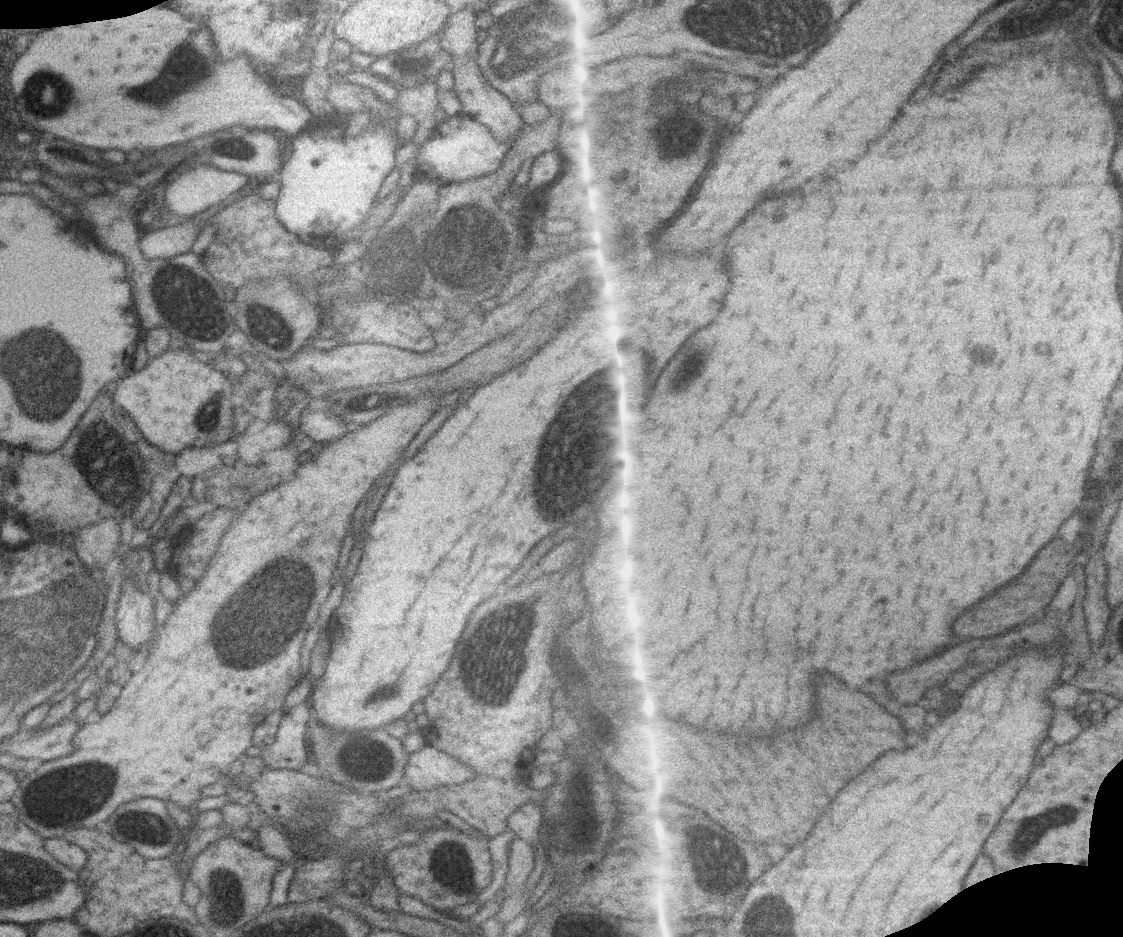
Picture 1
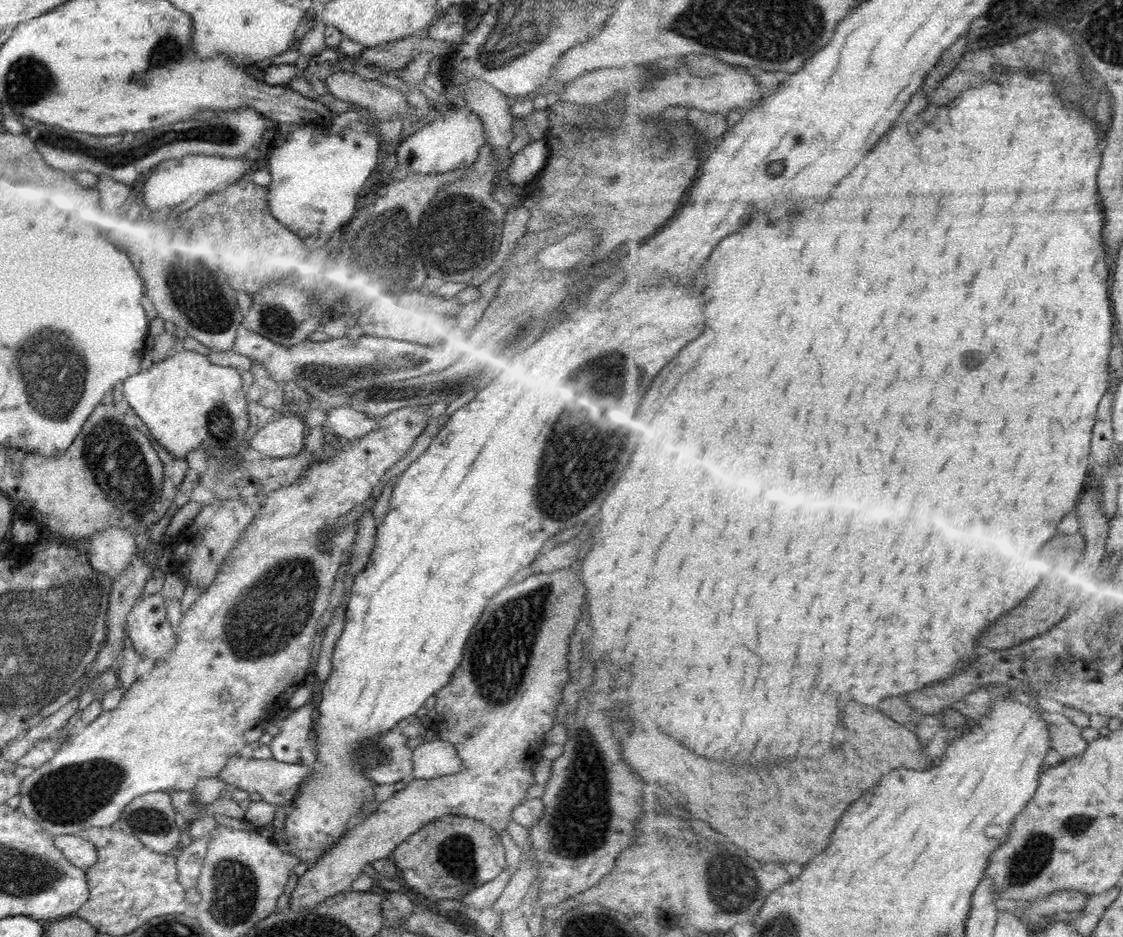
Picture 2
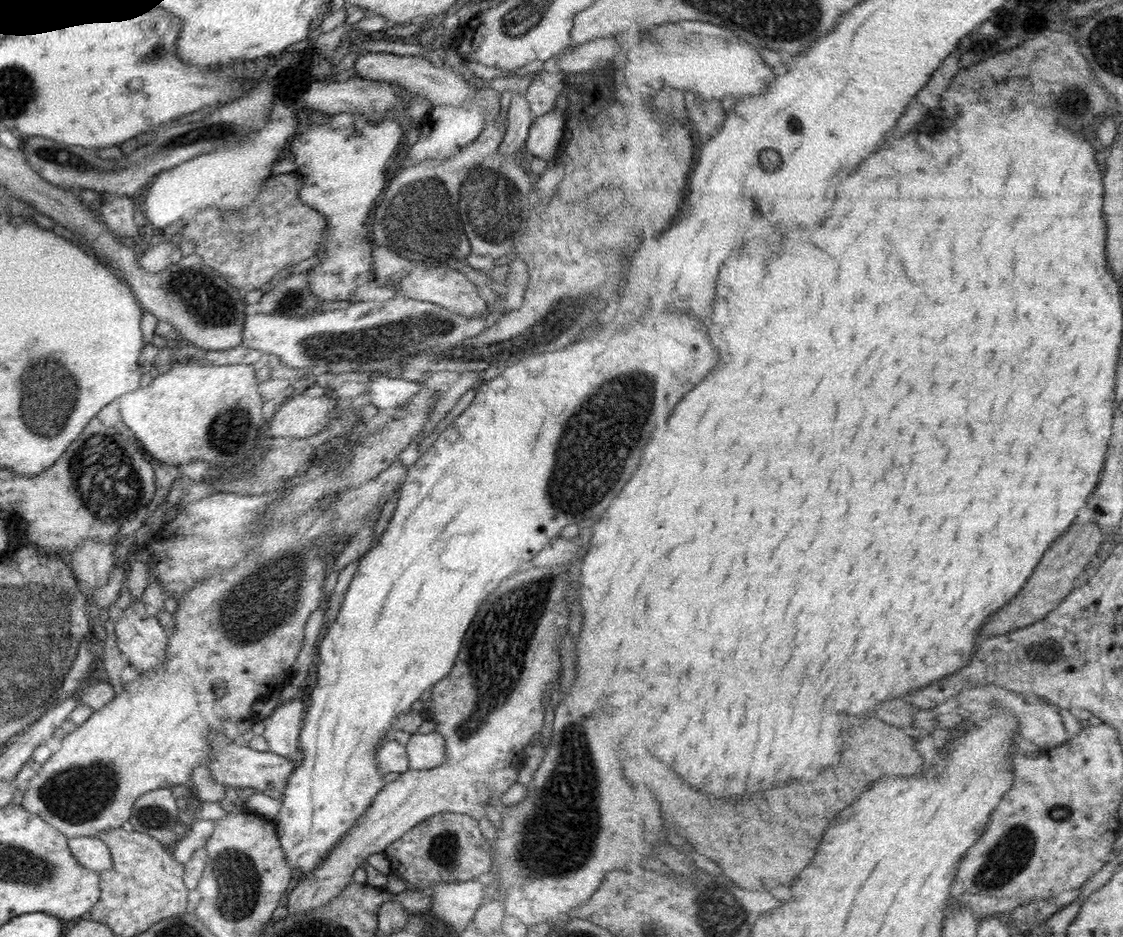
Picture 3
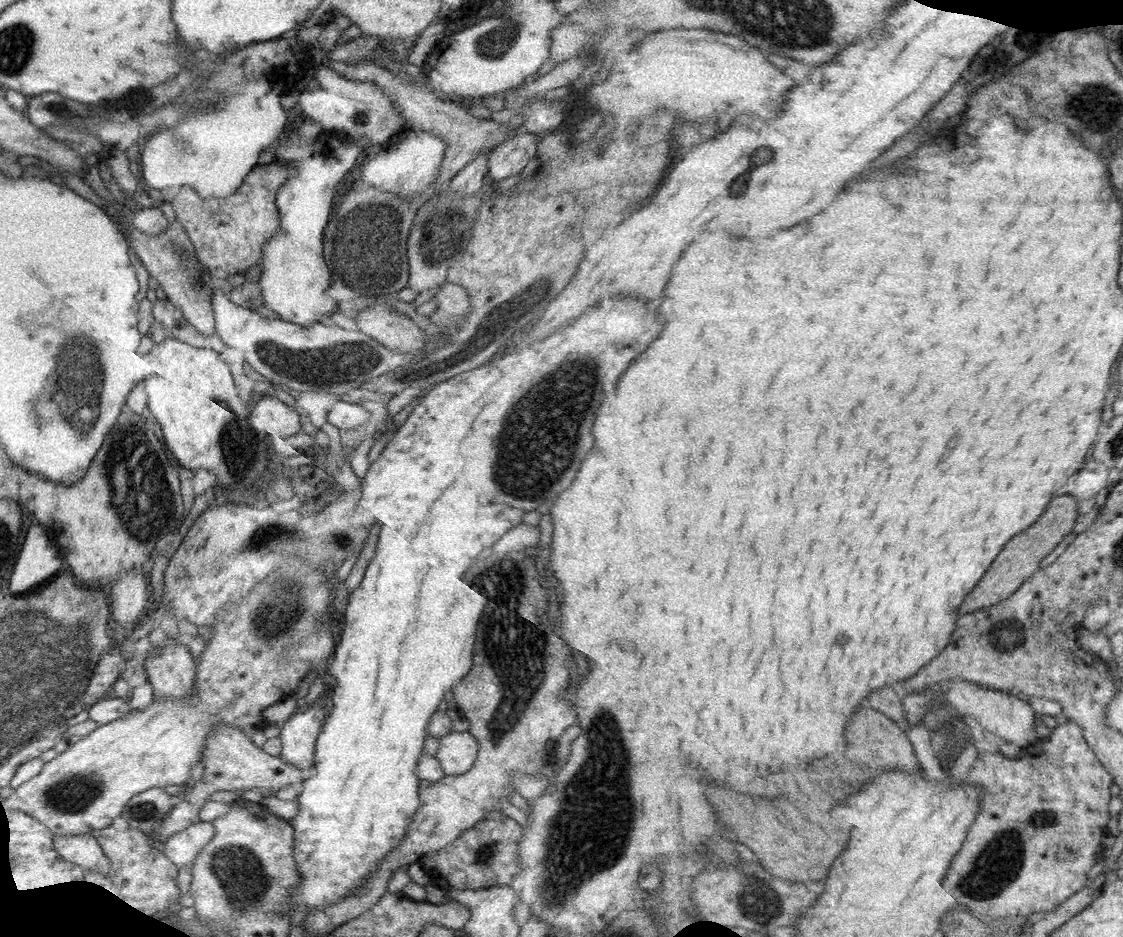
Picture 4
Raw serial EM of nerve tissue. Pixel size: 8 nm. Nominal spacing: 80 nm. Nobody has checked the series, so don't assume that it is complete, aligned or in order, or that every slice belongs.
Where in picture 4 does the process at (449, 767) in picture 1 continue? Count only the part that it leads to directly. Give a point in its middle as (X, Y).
(455, 754)

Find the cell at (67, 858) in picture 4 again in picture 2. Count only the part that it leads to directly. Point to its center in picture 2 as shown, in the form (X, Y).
(82, 855)

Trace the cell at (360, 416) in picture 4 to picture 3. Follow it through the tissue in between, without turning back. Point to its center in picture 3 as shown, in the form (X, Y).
(386, 394)

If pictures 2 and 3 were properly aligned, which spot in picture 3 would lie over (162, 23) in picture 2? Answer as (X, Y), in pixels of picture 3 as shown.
(156, 28)

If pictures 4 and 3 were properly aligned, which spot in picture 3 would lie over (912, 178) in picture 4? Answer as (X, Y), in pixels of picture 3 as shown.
(901, 176)

